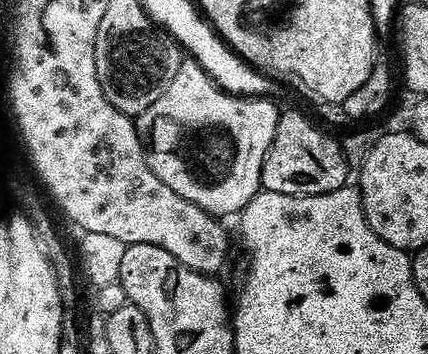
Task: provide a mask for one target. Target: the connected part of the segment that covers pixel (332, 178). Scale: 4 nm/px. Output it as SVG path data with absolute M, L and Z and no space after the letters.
M284 109L261 168L262 189L286 194L324 194L348 185L349 167L340 143L318 130L299 110Z

